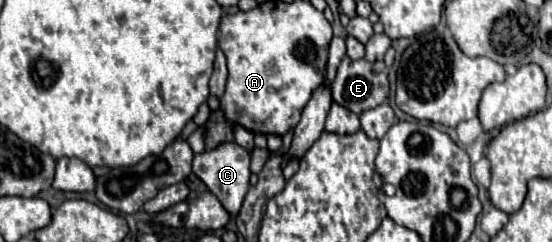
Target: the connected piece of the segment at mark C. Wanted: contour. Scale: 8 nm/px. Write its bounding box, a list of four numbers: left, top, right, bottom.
[193,143,251,217]

